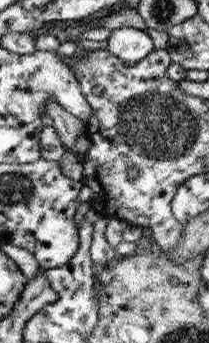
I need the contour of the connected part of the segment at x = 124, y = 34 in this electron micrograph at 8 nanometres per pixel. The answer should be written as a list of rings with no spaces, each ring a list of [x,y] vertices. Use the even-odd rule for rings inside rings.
[[[121,27],[112,30],[107,41],[107,54],[119,57],[125,64],[138,63],[154,49],[152,37],[147,30],[136,28]]]

